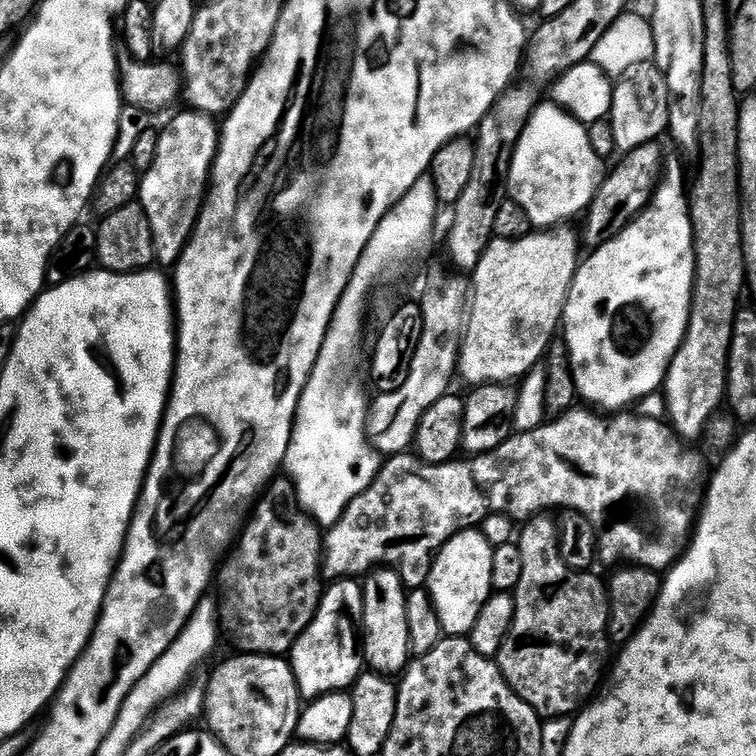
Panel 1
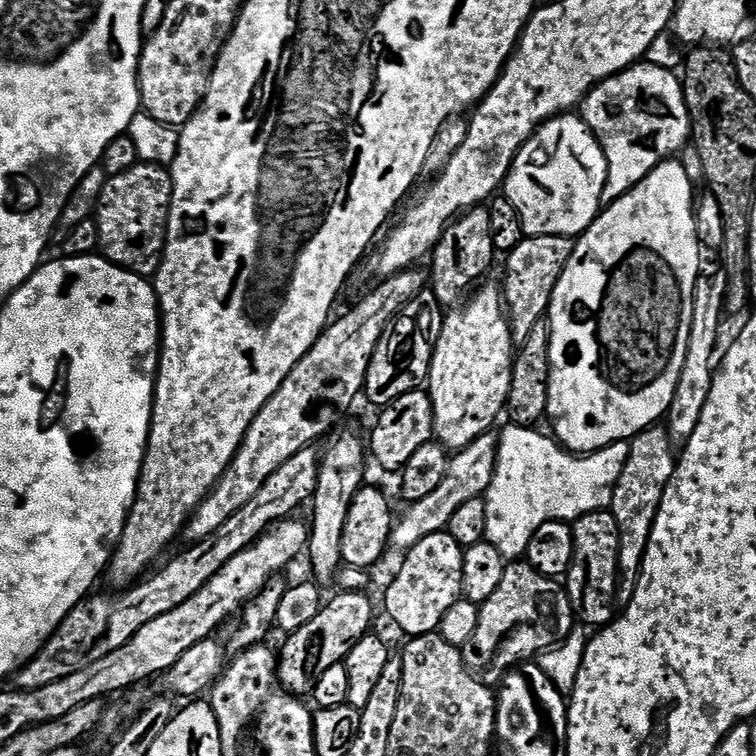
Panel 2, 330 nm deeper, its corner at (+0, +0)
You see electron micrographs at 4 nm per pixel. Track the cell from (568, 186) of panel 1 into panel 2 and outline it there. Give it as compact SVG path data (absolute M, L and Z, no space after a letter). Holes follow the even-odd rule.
M561 114L541 124L536 133L520 147L516 161L502 185L524 227L525 236L570 236L578 238L596 220L602 211L604 188L608 184L608 163L596 136L576 114Z

